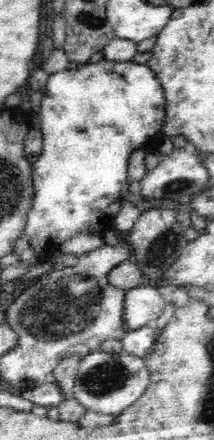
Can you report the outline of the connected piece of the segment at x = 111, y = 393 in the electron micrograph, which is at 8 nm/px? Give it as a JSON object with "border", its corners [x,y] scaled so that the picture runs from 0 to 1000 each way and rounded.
{"border":[[[570,793],[561,805],[514,805],[430,795],[402,811],[374,814],[350,857],[350,909],[411,934],[561,943],[682,889],[701,870],[701,845],[682,836],[692,805],[598,802]]]}

